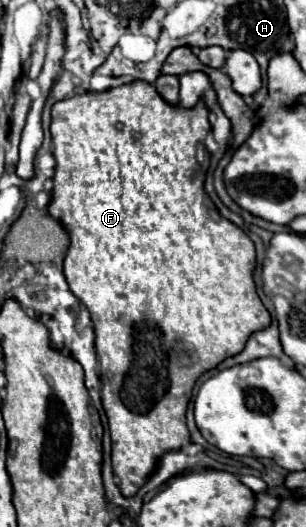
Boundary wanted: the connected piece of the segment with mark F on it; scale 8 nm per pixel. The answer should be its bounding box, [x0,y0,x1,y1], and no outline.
[48,81,272,497]

